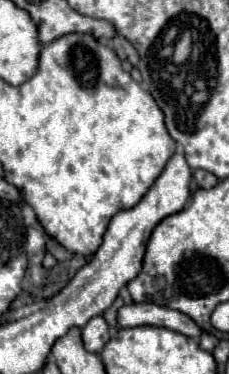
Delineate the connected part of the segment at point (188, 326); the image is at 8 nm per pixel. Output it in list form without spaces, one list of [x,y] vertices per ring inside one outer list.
[[[141,302],[141,304],[129,304],[119,310],[119,326],[121,328],[133,328],[133,326],[163,326],[175,332],[181,332],[189,338],[199,338],[201,328],[183,312],[177,312],[173,308],[167,308],[163,304],[155,302]]]

